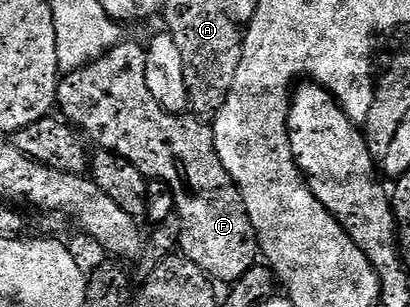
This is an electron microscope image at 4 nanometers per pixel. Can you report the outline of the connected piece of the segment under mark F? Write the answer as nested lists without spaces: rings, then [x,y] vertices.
[[[121,42],[115,44],[105,56],[100,56],[96,60],[91,60],[84,68],[77,68],[69,71],[67,74],[61,75],[60,82],[56,86],[56,108],[59,115],[63,117],[72,128],[79,130],[85,137],[89,136],[97,145],[97,149],[111,153],[115,157],[125,159],[126,162],[132,163],[137,167],[138,171],[144,175],[148,180],[160,180],[172,192],[172,197],[176,203],[175,215],[180,217],[180,247],[179,251],[190,262],[194,262],[203,270],[208,277],[213,281],[219,282],[221,280],[224,286],[231,286],[235,284],[238,278],[242,278],[242,274],[246,274],[246,270],[257,267],[258,264],[258,241],[256,232],[252,229],[250,222],[250,214],[244,205],[244,199],[234,181],[230,178],[230,174],[226,174],[226,166],[222,166],[222,158],[218,158],[218,150],[214,146],[214,134],[211,127],[203,119],[197,118],[191,114],[177,114],[175,112],[168,112],[158,102],[154,102],[154,98],[150,94],[150,90],[146,86],[146,48],[141,44],[127,44]]]

